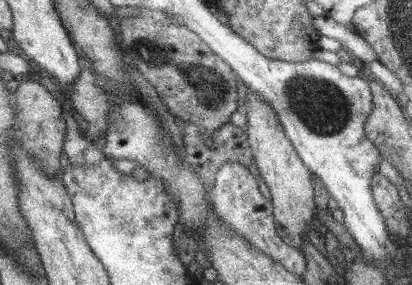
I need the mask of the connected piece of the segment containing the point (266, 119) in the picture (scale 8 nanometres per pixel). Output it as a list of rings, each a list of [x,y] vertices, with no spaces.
[[[248,88],[246,99],[245,131],[253,162],[263,182],[267,185],[269,193],[271,193],[275,233],[288,246],[301,250],[301,247],[303,247],[303,238],[300,238],[301,233],[307,232],[310,227],[309,222],[313,218],[313,212],[316,210],[313,202],[311,173],[303,165],[289,139],[285,136],[270,104],[267,104],[258,94],[251,92]]]

